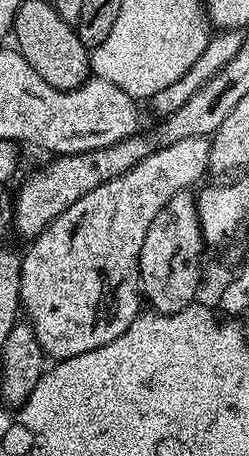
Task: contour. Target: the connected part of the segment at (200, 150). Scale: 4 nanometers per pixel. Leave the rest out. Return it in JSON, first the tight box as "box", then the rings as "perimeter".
{"box":[19,138,211,360],"perimeter":[[[207,138],[177,140],[177,144],[162,146],[157,152],[153,152],[148,158],[141,160],[133,168],[129,168],[129,172],[93,188],[93,192],[85,192],[85,196],[81,196],[81,200],[77,200],[77,204],[69,204],[69,208],[65,208],[65,212],[61,212],[61,216],[57,216],[57,220],[49,223],[28,245],[31,247],[28,248],[27,255],[25,253],[22,255],[19,264],[19,301],[22,313],[25,315],[26,321],[31,323],[44,355],[51,357],[52,354],[52,359],[62,360],[81,356],[81,352],[93,352],[93,348],[101,348],[105,344],[117,340],[117,336],[121,336],[121,332],[125,332],[125,328],[129,328],[129,324],[133,324],[133,320],[139,317],[141,313],[141,307],[139,307],[139,302],[141,306],[139,257],[141,256],[141,244],[145,244],[145,236],[149,232],[149,224],[153,224],[153,218],[157,216],[157,212],[161,212],[161,208],[165,208],[165,204],[173,195],[194,187],[194,182],[202,183],[204,181],[204,179],[202,180],[203,173],[208,173],[209,170],[210,151],[211,144]]]}

